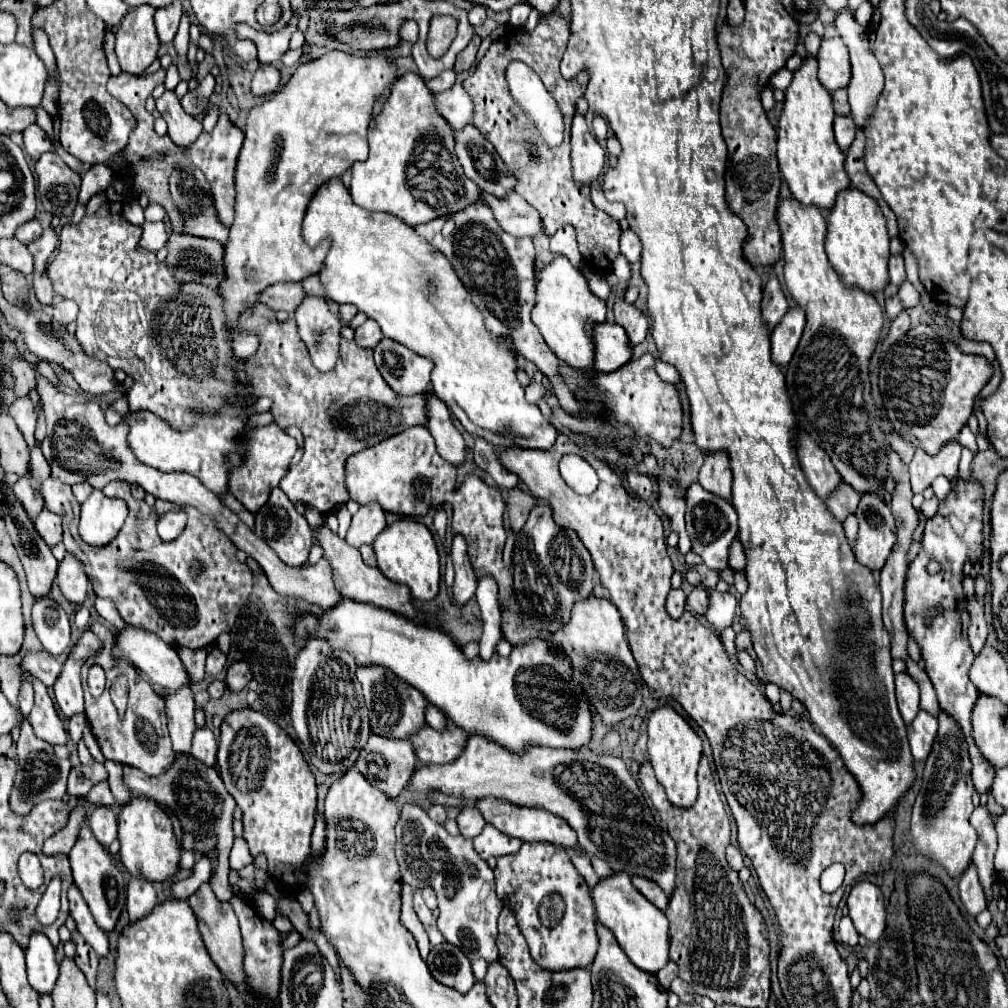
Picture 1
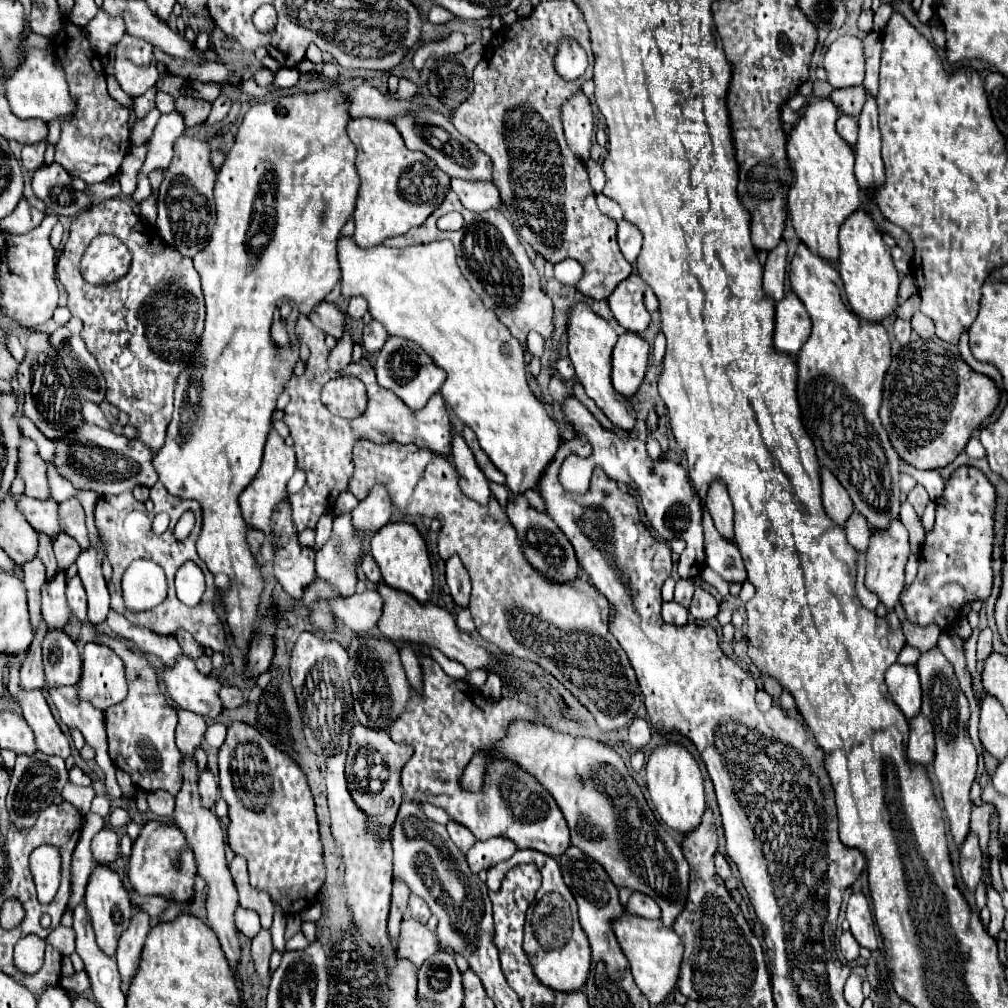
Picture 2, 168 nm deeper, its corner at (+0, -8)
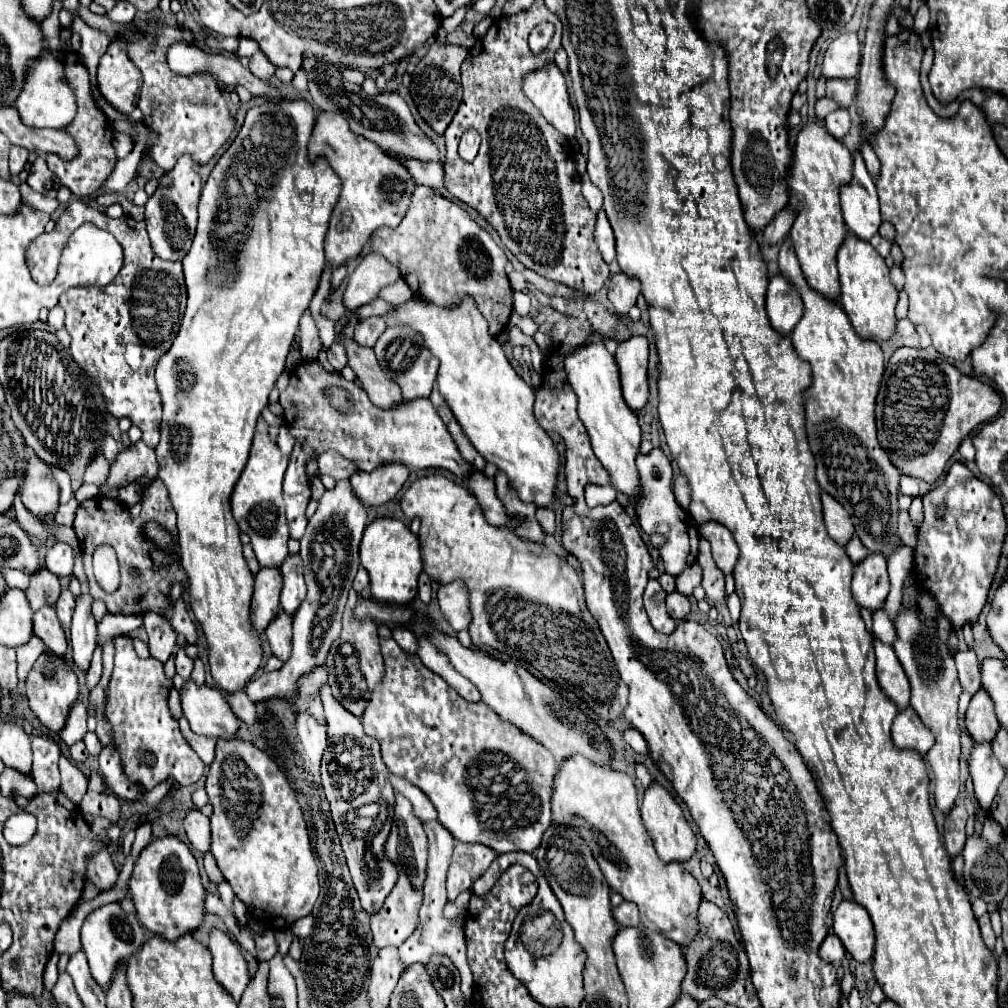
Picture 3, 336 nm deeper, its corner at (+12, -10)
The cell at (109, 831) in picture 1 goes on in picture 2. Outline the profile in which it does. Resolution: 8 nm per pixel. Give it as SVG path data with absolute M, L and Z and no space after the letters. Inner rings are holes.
M101 829L91 843L93 861L97 865L111 865L119 857L119 837L111 829Z

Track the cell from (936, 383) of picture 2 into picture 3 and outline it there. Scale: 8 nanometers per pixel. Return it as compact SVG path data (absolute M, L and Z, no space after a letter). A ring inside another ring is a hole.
M899 347L891 355L883 379L881 389L877 395L877 437L885 453L889 455L891 463L905 475L923 479L927 483L935 483L949 457L957 451L959 443L981 423L991 421L1001 409L1001 395L991 387L975 377L963 375L955 365L945 359L937 359L937 351L929 349L913 349L913 347Z

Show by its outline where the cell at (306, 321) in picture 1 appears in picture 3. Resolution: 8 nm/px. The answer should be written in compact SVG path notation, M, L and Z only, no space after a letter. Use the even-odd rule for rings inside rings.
M331 345L327 351L327 361L333 369L341 371L347 365L347 357L345 357L345 349L341 345Z

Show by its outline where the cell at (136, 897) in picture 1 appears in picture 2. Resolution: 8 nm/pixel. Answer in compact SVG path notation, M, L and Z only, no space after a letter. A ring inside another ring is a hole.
M135 911L129 931L125 931L125 935L121 935L121 939L119 939L115 959L117 959L117 967L119 967L119 975L121 975L123 993L127 993L129 983L137 973L141 949L143 949L143 943L145 943L149 929L151 929L149 915L143 911Z

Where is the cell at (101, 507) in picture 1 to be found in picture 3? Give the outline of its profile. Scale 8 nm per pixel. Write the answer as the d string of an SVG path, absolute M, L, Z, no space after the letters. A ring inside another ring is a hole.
M83 593L77 597L77 607L73 613L73 623L71 623L71 649L73 649L73 659L75 663L87 671L91 663L91 655L97 647L95 641L95 617L91 613L91 603L93 597L89 593Z

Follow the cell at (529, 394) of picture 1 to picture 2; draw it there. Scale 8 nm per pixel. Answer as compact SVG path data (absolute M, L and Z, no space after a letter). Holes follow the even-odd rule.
M553 375L551 377L551 383L549 383L549 393L551 393L551 397L553 397L553 401L555 403L559 403L561 407L563 407L563 401L565 401L565 397L571 397L573 395L573 391L567 387L567 383L561 379L561 375Z

